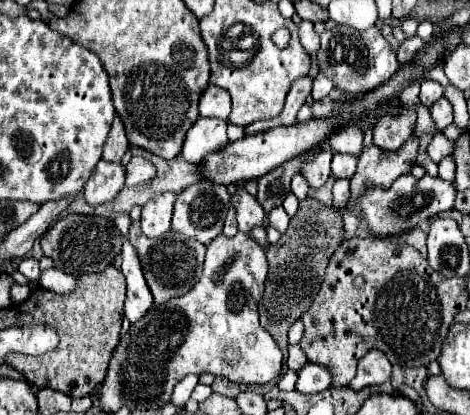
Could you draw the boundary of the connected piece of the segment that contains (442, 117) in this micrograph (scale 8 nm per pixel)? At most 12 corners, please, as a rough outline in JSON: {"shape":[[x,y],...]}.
{"shape":[[442,96],[430,108],[438,130],[452,124],[452,102]]}

